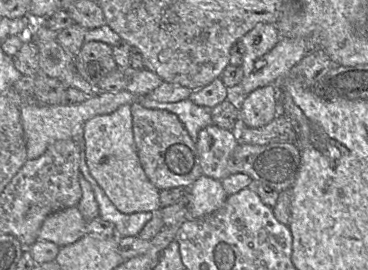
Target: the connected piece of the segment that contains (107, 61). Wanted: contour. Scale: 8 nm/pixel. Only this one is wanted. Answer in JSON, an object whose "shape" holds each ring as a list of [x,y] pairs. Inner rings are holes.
{"shape":[[[101,41],[85,42],[74,57],[74,65],[75,71],[94,87],[117,68],[112,46]]]}

